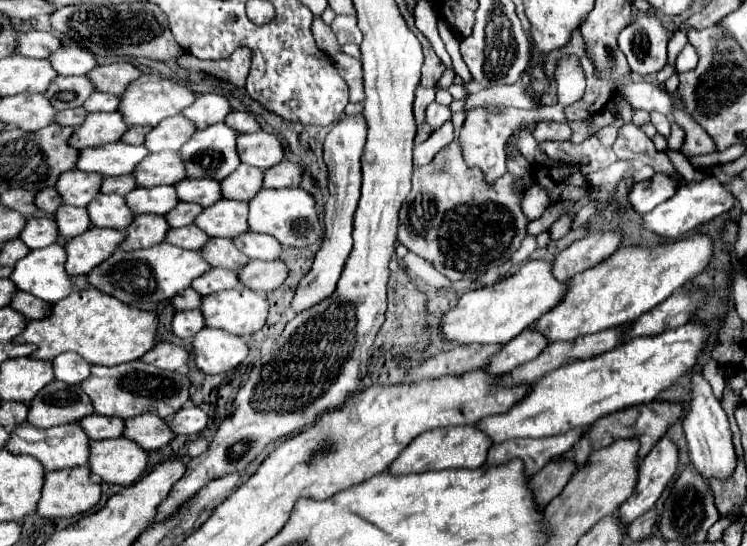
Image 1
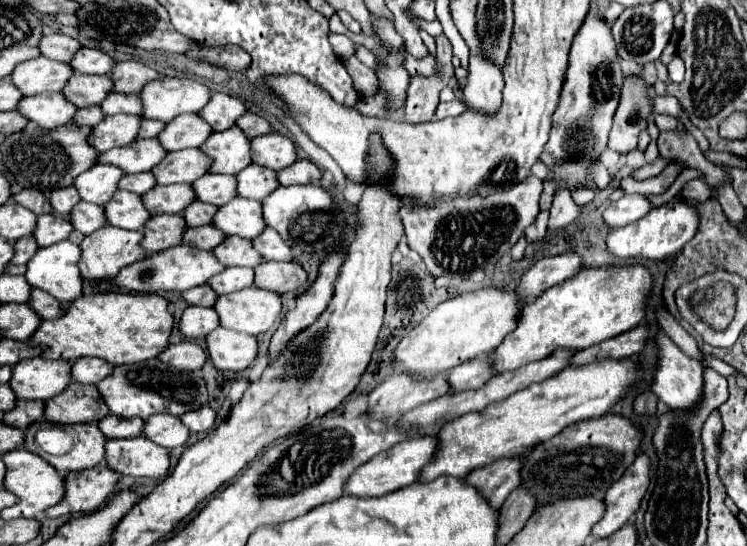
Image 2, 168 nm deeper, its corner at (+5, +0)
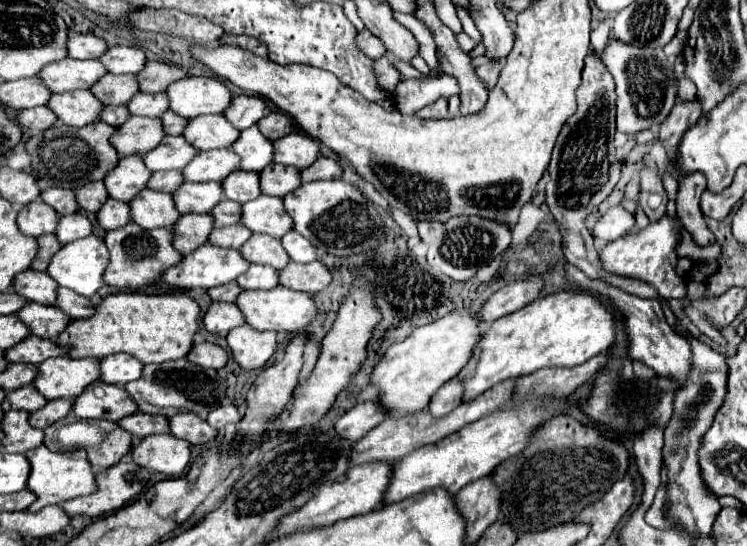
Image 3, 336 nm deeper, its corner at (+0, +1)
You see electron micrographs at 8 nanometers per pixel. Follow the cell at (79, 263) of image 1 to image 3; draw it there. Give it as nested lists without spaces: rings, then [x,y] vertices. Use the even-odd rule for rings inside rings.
[[[133,222],[125,224],[123,228],[111,230],[105,234],[103,242],[109,250],[109,266],[105,268],[103,280],[109,286],[115,288],[131,288],[139,290],[149,286],[151,282],[159,280],[161,270],[177,264],[181,260],[181,254],[171,246],[171,230],[167,228],[155,228],[155,230],[145,230]]]

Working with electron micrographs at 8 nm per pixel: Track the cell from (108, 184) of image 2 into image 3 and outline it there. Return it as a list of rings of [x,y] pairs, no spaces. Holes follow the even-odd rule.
[[[139,154],[125,156],[117,162],[109,174],[105,174],[103,182],[105,188],[109,190],[109,196],[121,202],[129,202],[139,190],[145,188],[151,172],[145,168],[143,160]]]

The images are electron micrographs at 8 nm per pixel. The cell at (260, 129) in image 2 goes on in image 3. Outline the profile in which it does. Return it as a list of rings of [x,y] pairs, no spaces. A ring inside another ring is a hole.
[[[271,112],[271,114],[263,116],[257,122],[257,126],[259,126],[261,134],[265,134],[265,138],[269,138],[269,140],[287,136],[295,130],[295,124],[291,122],[291,118],[287,114],[281,114],[281,112]]]

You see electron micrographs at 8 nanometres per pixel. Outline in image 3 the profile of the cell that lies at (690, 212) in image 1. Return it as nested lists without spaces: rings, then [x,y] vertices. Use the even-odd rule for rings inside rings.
[[[663,216],[657,222],[651,222],[647,228],[639,230],[639,232],[629,232],[613,242],[609,242],[603,250],[601,250],[601,262],[605,266],[605,270],[613,272],[613,274],[621,274],[621,276],[631,276],[631,278],[639,278],[649,282],[651,286],[655,286],[655,290],[665,298],[681,298],[685,296],[685,280],[675,272],[677,268],[677,246],[681,242],[681,220],[677,216]]]

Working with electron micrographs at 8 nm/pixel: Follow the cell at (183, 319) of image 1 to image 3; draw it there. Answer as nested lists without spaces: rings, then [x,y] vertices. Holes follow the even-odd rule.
[[[211,302],[209,310],[203,314],[203,326],[211,334],[225,336],[231,328],[237,328],[241,324],[245,324],[245,318],[235,304]]]

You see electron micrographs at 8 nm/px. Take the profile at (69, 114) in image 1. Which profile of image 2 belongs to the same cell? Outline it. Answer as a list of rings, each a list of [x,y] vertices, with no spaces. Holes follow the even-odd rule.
[[[96,105],[96,107],[78,109],[74,123],[76,123],[76,125],[88,125],[88,127],[94,127],[94,125],[98,125],[100,121],[104,121],[104,117],[106,117],[106,115],[104,115],[102,109]]]

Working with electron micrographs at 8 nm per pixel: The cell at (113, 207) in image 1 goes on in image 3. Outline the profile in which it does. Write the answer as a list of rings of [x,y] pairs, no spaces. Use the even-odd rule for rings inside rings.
[[[147,188],[141,190],[137,198],[133,198],[129,210],[131,222],[139,224],[141,228],[171,228],[171,224],[179,218],[171,194]]]

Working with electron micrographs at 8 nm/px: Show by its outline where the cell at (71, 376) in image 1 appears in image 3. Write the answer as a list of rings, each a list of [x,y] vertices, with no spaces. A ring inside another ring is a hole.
[[[111,354],[107,358],[101,358],[99,366],[101,366],[101,380],[117,386],[137,380],[143,370],[143,364],[129,354]]]

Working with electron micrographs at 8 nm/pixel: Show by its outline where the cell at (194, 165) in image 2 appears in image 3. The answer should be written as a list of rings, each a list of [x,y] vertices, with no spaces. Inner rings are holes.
[[[227,148],[221,150],[207,150],[207,152],[197,152],[197,158],[181,170],[185,174],[187,182],[221,182],[227,178],[231,172],[239,168],[239,158]]]

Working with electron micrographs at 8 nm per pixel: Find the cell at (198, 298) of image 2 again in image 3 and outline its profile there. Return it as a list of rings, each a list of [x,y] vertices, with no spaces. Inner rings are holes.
[[[229,282],[225,286],[215,286],[215,288],[209,288],[207,294],[213,298],[213,300],[219,300],[219,302],[235,302],[237,296],[239,296],[241,288],[237,286],[237,282]]]

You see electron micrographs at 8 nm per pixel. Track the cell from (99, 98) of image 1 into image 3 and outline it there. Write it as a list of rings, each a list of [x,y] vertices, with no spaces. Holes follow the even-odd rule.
[[[137,92],[127,104],[129,114],[149,116],[149,118],[159,118],[167,108],[169,108],[169,102],[167,102],[167,96],[163,92],[161,94]]]

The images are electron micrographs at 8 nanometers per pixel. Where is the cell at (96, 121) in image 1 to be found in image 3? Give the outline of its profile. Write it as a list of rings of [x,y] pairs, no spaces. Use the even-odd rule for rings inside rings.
[[[129,116],[121,128],[109,138],[111,146],[121,154],[137,154],[153,150],[163,140],[163,128],[159,118],[145,118],[145,116]]]

